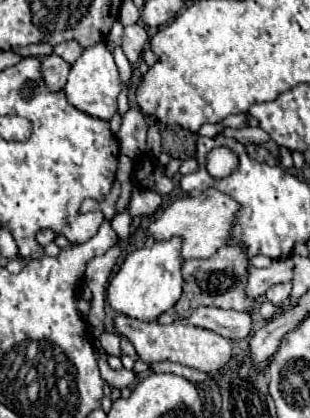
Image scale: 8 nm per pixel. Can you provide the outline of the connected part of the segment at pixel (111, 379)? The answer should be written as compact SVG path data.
M97 343L97 361L99 361L99 369L101 369L101 377L107 385L111 387L117 387L117 389L125 389L125 387L131 387L133 381L135 381L135 373L133 371L127 371L127 369L111 369L105 361L105 351L99 347Z

